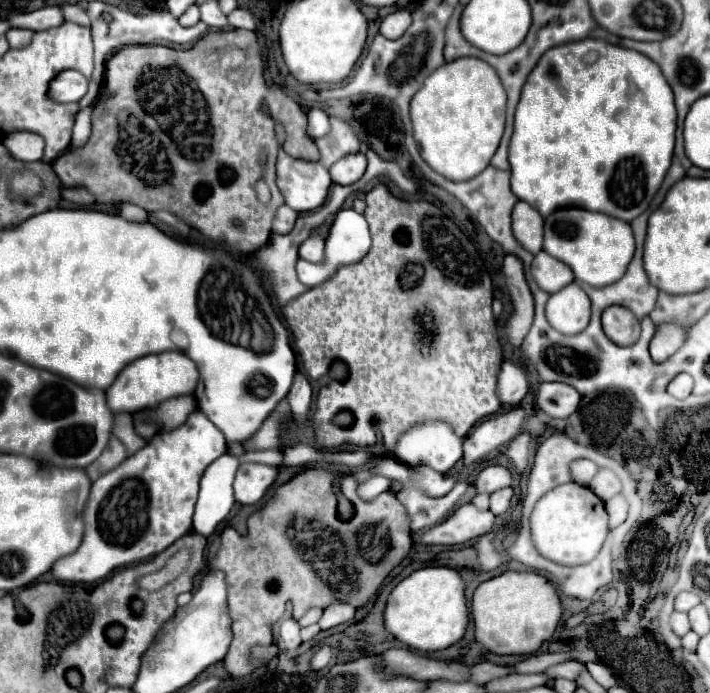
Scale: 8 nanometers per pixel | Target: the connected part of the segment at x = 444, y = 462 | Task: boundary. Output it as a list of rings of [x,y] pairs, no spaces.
[[[442,421],[422,423],[398,439],[394,455],[410,467],[428,465],[446,473],[462,457],[462,437]]]

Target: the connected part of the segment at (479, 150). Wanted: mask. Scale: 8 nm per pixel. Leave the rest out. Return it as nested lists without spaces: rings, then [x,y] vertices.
[[[462,57],[426,77],[410,101],[410,121],[422,159],[442,177],[466,181],[486,169],[498,149],[506,121],[506,91],[488,63]]]

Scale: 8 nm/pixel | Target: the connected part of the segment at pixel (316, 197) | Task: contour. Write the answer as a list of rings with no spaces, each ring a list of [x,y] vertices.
[[[280,153],[276,163],[276,183],[284,203],[298,213],[306,213],[324,203],[332,179],[328,169],[320,163],[300,161]]]

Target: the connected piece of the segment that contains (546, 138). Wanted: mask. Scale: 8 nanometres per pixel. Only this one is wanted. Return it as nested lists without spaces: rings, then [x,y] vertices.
[[[584,39],[548,49],[530,71],[514,113],[514,133],[508,161],[512,167],[512,193],[532,205],[540,215],[558,207],[582,207],[630,223],[646,211],[672,163],[676,107],[670,85],[660,67],[646,55],[606,43]]]

